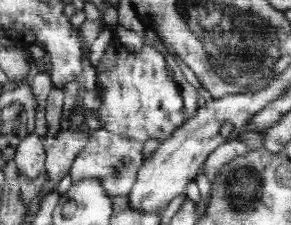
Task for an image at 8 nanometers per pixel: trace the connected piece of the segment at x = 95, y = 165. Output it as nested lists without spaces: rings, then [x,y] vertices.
[[[107,129],[90,131],[87,144],[71,162],[72,183],[83,180],[84,177],[98,177],[98,180],[102,181],[102,187],[106,188],[109,195],[128,195],[135,184],[139,167],[143,164],[150,148],[151,146],[147,143],[133,140]]]

